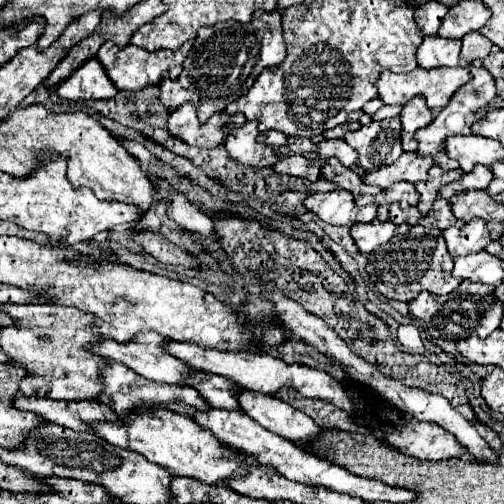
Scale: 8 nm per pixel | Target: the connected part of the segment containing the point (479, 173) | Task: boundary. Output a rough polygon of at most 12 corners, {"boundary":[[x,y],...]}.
{"boundary":[[477,165],[453,183],[455,191],[487,189],[493,171]]}

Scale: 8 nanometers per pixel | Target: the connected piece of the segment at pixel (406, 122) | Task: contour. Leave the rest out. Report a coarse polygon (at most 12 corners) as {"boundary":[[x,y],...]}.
{"boundary":[[413,97],[401,111],[405,151],[417,151],[415,131],[429,125],[431,109]]}

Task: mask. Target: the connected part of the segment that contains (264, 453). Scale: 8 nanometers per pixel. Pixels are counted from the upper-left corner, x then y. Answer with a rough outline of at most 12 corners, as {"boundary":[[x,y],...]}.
{"boundary":[[239,411],[193,417],[231,449],[283,477],[367,503],[409,503],[411,489],[357,477]]}

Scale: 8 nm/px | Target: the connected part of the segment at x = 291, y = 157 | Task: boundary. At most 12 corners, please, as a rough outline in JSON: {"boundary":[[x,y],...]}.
{"boundary":[[289,153],[275,163],[277,173],[305,177],[311,161]]}

